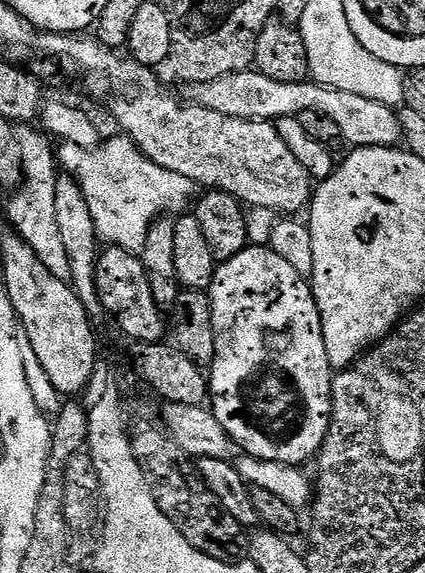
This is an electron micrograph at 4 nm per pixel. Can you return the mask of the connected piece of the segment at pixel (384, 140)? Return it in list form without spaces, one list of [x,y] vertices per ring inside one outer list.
[[[239,68],[236,69],[233,74],[226,74],[221,76],[217,80],[209,80],[208,82],[197,82],[190,87],[191,94],[189,94],[190,101],[194,102],[197,106],[204,106],[205,108],[213,108],[213,112],[225,112],[225,116],[237,116],[238,118],[244,118],[245,120],[261,120],[266,122],[268,120],[278,120],[280,118],[297,118],[301,112],[321,112],[325,116],[329,116],[329,120],[334,120],[337,123],[339,129],[339,137],[345,143],[348,142],[348,147],[358,148],[361,146],[399,146],[401,139],[404,137],[405,131],[403,125],[399,122],[399,115],[394,109],[385,104],[381,104],[377,100],[365,100],[365,96],[353,96],[353,92],[341,92],[337,88],[329,88],[328,86],[322,86],[317,84],[314,80],[308,80],[306,82],[294,82],[293,84],[281,84],[281,80],[269,80],[269,76],[260,74],[258,70],[254,68]]]

